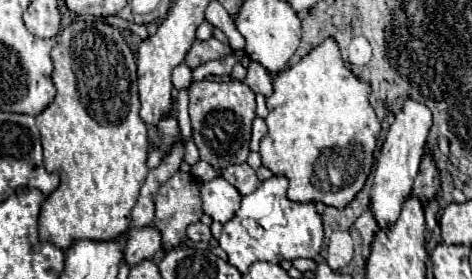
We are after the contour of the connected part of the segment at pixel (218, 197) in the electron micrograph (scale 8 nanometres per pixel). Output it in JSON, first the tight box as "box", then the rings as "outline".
{"box":[200,177,242,223],"outline":[[[216,177],[208,183],[202,183],[200,193],[202,193],[204,213],[220,223],[230,221],[242,201],[240,193],[224,177]]]}

